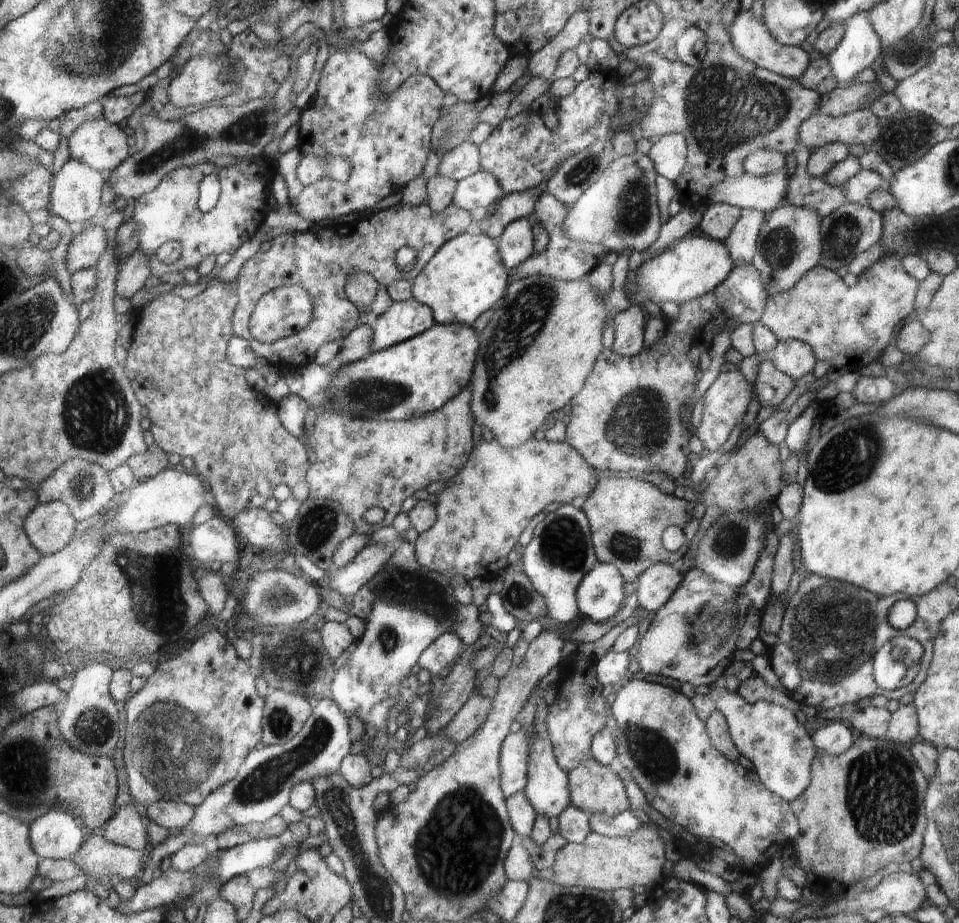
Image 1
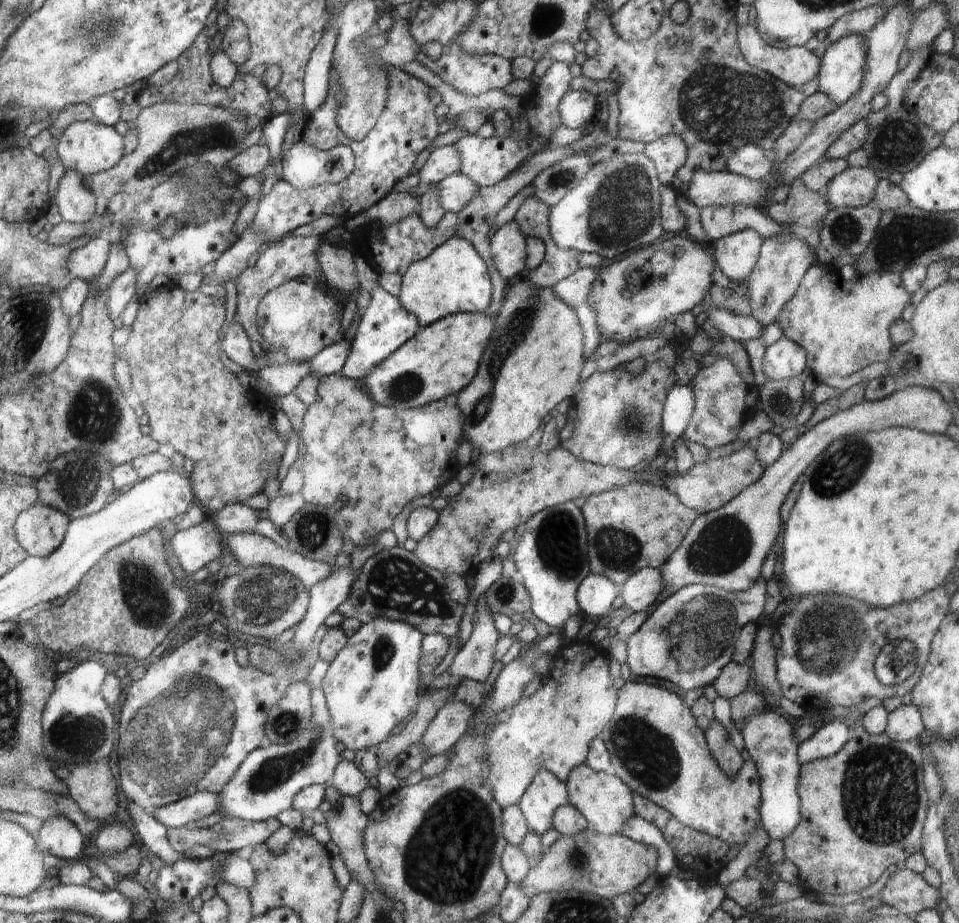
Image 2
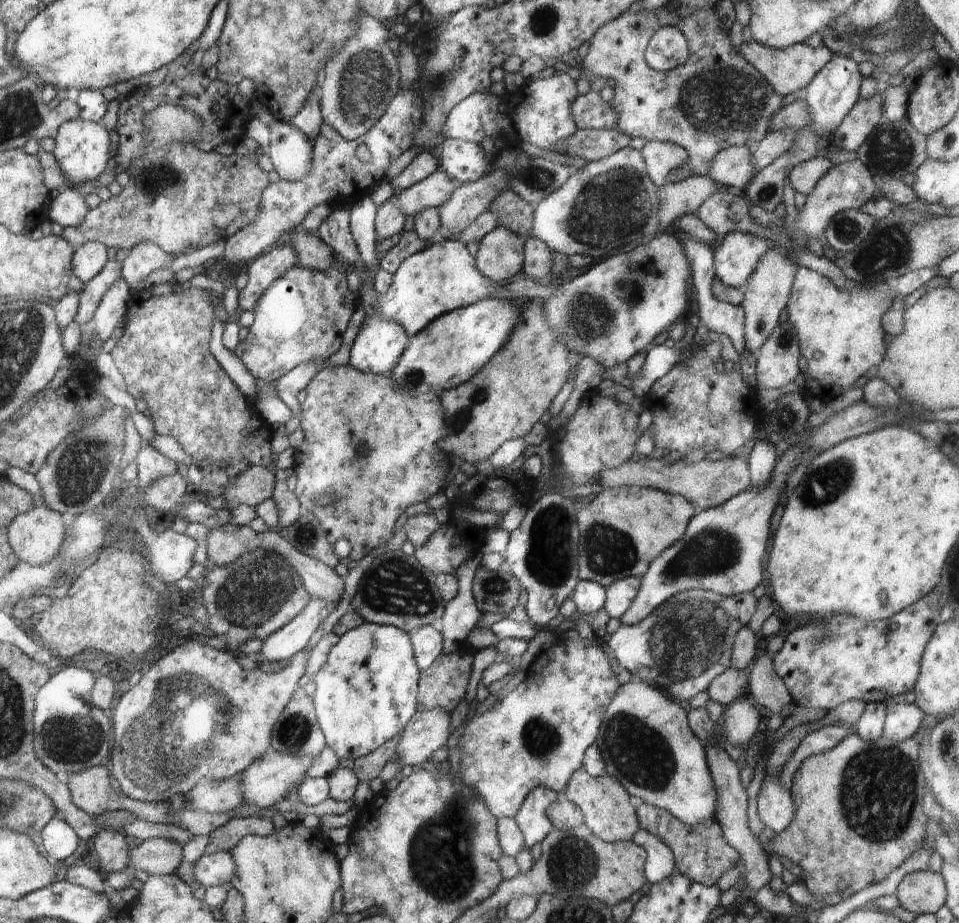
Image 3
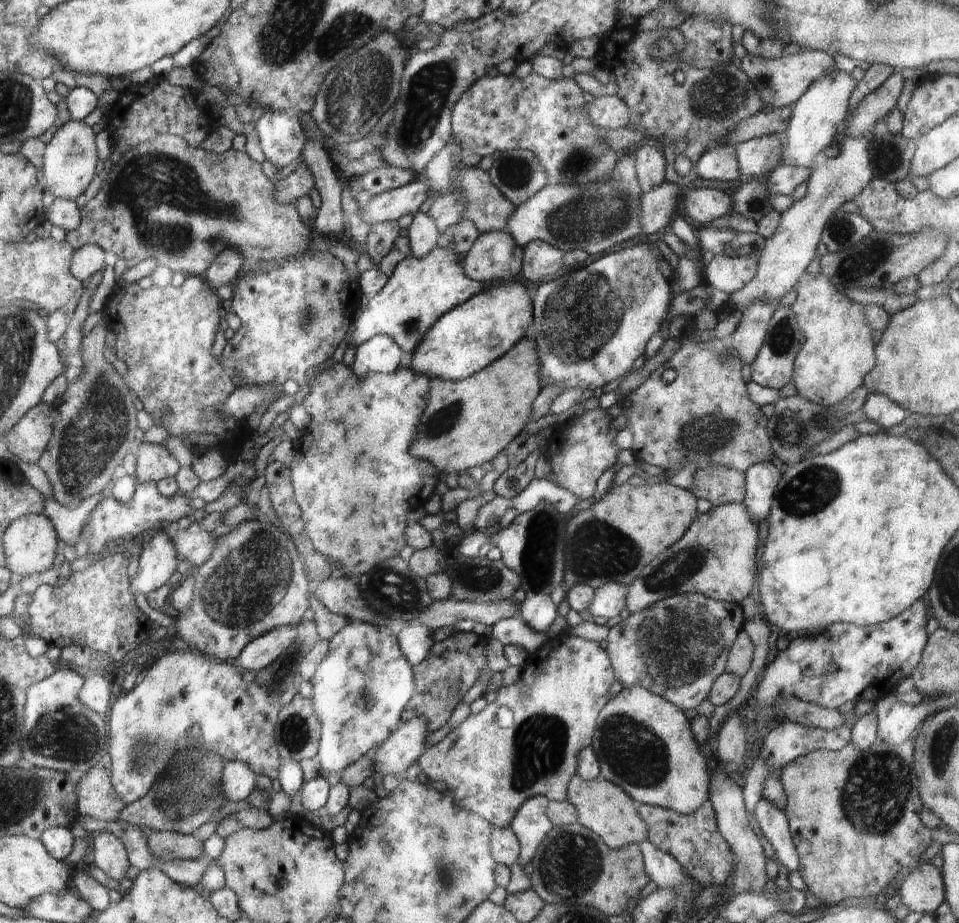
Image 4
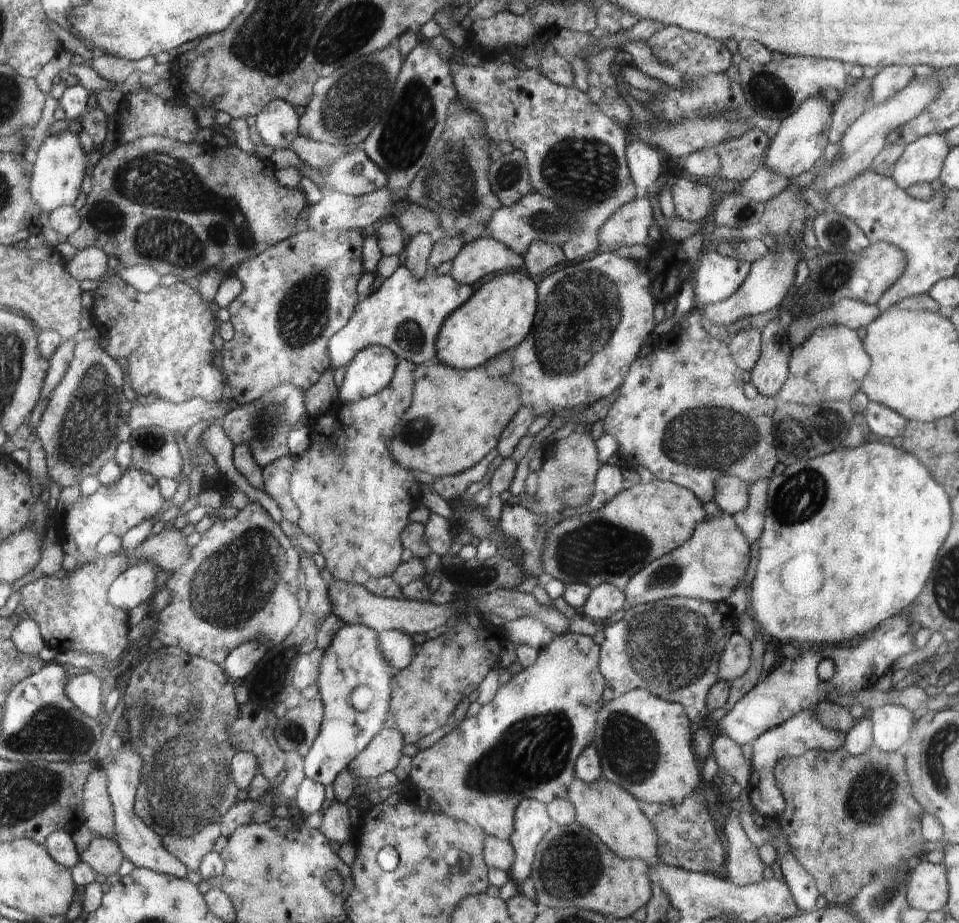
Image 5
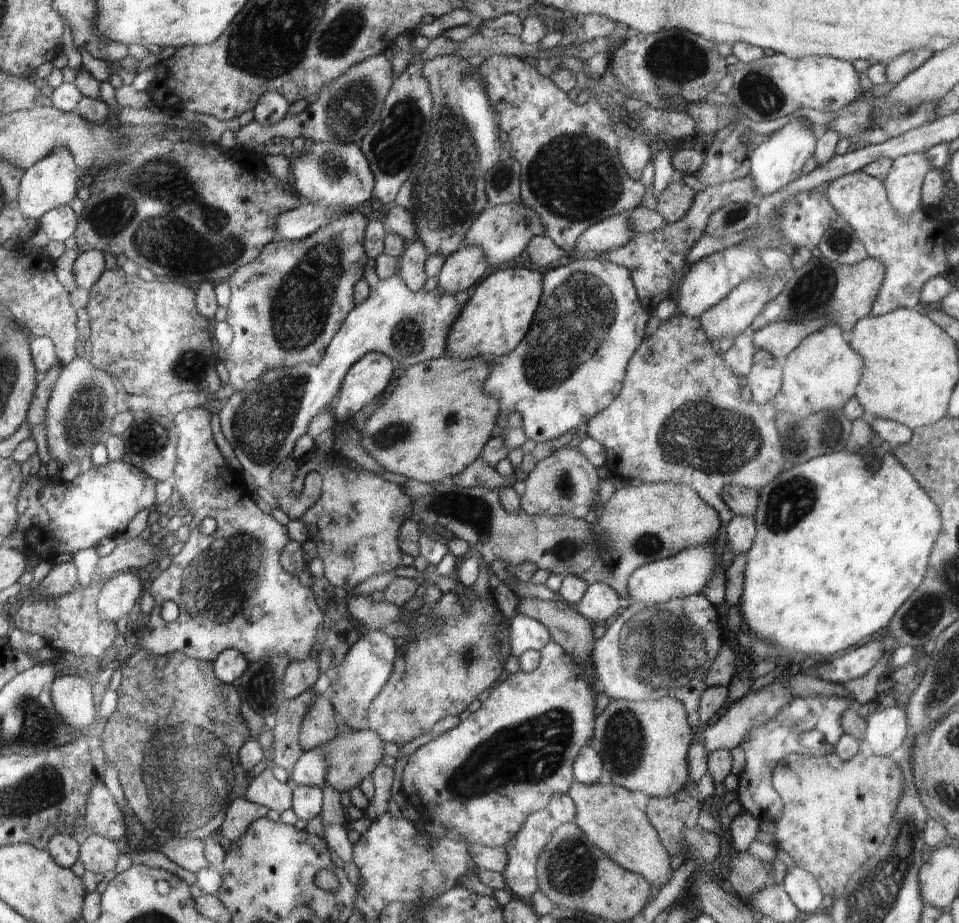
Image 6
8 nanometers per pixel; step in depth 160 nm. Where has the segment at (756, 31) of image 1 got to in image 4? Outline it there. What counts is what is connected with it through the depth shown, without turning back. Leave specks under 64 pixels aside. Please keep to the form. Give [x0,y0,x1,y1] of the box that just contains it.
[737,49,836,109]

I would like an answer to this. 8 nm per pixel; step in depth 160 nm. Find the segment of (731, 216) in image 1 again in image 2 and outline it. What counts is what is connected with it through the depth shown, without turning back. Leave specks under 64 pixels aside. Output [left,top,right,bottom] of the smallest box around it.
[701,205,781,241]

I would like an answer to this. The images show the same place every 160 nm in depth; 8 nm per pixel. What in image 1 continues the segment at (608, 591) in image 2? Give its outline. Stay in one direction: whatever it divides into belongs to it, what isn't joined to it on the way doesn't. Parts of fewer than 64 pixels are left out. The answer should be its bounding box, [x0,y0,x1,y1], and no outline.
[579,562,624,622]

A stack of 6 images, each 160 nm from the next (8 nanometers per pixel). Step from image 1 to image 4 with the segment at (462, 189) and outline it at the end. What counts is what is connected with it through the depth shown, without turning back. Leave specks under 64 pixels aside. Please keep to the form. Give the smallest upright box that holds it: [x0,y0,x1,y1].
[360,176,430,222]

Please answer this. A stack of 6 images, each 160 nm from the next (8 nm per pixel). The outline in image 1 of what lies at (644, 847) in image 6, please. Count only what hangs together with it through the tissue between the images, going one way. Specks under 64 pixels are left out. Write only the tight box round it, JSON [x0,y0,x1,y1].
[569,756,630,816]

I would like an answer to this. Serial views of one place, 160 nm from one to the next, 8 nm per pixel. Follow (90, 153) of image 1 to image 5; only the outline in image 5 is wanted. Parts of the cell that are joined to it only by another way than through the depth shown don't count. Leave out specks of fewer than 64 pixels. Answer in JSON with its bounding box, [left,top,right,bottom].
[31,130,88,213]

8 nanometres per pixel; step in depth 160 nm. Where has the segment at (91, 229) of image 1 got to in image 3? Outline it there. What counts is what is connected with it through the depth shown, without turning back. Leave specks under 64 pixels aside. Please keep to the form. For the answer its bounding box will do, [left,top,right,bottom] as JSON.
[72,241,109,284]

